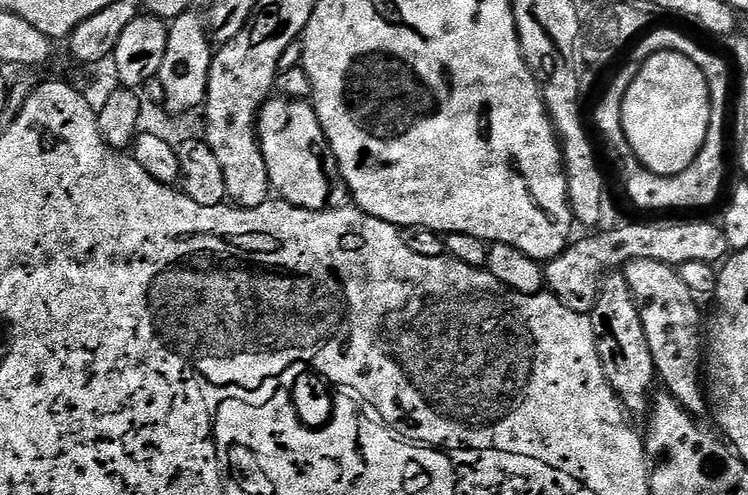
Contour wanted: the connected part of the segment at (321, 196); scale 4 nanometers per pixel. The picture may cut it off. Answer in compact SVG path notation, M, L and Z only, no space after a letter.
M276 94L265 100L256 118L256 138L260 141L262 158L266 158L272 192L279 199L315 212L349 207L348 188L340 167L332 157L316 109L307 99L293 100Z

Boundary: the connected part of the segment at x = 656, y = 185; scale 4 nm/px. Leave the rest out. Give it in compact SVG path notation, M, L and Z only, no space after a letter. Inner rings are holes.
M653 27L647 34L641 35L635 41L631 54L638 61L646 61L650 59L655 52L677 52L682 54L682 58L690 58L690 62L694 62L694 66L698 66L698 70L702 70L702 74L706 78L706 86L710 90L710 130L706 134L706 142L702 142L702 150L698 150L698 158L694 158L694 162L690 162L690 166L682 174L677 176L655 176L653 172L647 172L645 168L636 160L636 155L632 153L632 147L628 145L626 134L622 130L622 126L618 126L618 118L620 114L608 114L606 110L612 112L620 112L616 108L617 100L614 98L612 102L606 102L606 97L601 95L595 101L596 128L600 131L602 139L608 143L608 148L612 151L612 156L616 159L616 168L620 171L620 176L624 179L624 188L628 191L628 196L641 208L644 212L672 212L675 208L708 208L720 196L720 191L724 188L724 123L730 120L730 112L728 116L728 64L720 56L715 56L712 52L707 52L700 44L695 44L688 36L683 36L676 28L656 28Z

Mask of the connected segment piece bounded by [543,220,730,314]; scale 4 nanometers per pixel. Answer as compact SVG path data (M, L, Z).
M676 220L673 222L673 224L624 224L621 226L621 228L610 229L609 232L599 232L600 231L597 231L595 234L592 234L597 234L597 236L592 236L589 238L589 240L578 241L579 239L577 239L575 242L569 243L564 252L562 254L558 254L553 260L547 261L546 267L543 269L547 291L551 292L553 296L559 298L559 300L562 302L562 306L566 306L575 312L582 312L585 314L591 313L594 303L594 286L599 285L600 281L603 280L608 273L623 269L625 266L631 264L634 260L649 260L650 262L662 262L663 264L670 264L673 266L679 266L685 264L686 262L706 262L707 264L716 266L719 265L730 252L728 243L724 237L723 227L721 227L719 223L707 224L707 222L704 220Z

